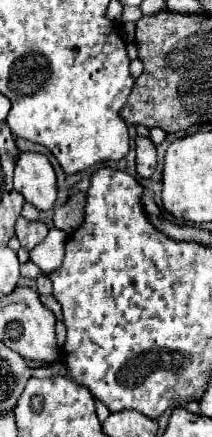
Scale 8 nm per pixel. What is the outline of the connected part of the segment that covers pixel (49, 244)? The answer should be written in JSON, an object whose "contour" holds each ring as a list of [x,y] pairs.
{"contour":[[[49,229],[49,235],[29,253],[31,261],[45,273],[51,273],[57,265],[61,265],[63,259],[63,245],[67,241],[67,235],[59,229]]]}

